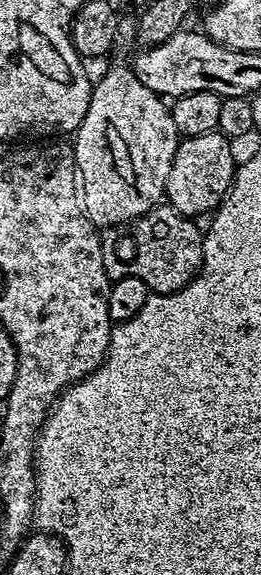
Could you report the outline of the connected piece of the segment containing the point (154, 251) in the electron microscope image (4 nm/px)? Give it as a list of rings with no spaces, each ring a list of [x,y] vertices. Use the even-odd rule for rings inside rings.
[[[157,205],[155,207],[152,207],[147,211],[146,214],[143,215],[143,217],[135,220],[135,222],[131,224],[130,230],[132,230],[132,256],[130,256],[129,259],[127,259],[128,243],[126,240],[120,239],[120,233],[122,233],[121,228],[107,228],[107,230],[105,230],[103,234],[101,234],[100,244],[102,245],[102,265],[106,269],[109,280],[121,279],[122,277],[126,277],[127,275],[133,275],[134,277],[138,277],[142,281],[146,281],[149,292],[155,293],[157,295],[169,295],[170,293],[174,293],[175,291],[181,291],[183,287],[187,287],[191,279],[193,279],[193,277],[200,271],[200,266],[204,264],[204,231],[202,230],[202,227],[199,227],[199,225],[196,223],[199,222],[197,222],[195,218],[183,215],[182,213],[178,213],[170,205]]]

